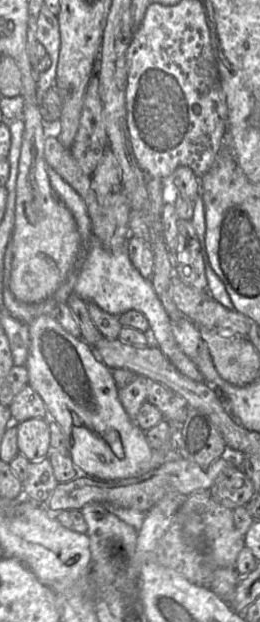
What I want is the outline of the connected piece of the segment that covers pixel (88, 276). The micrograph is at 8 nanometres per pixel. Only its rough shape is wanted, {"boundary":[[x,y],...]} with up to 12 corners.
{"boundary":[[92,232],[73,293],[148,321],[151,342],[180,373],[204,382],[172,321],[132,264],[127,242],[108,250]]}

